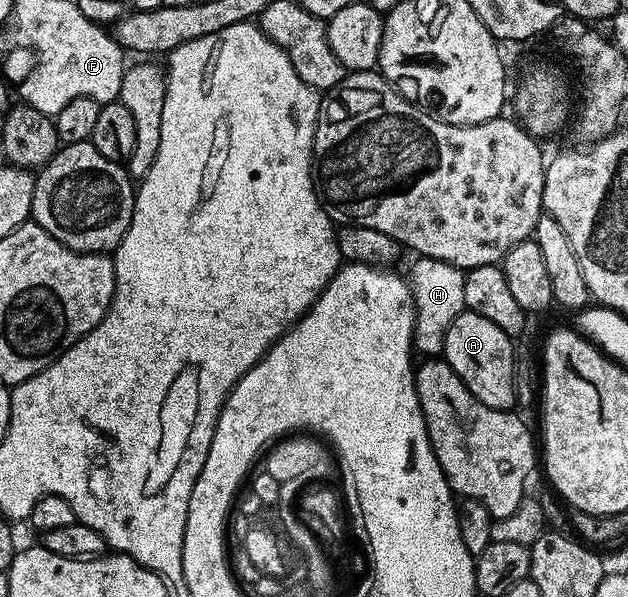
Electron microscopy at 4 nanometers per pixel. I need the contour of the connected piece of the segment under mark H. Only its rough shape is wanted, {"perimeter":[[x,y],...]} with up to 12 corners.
{"perimeter":[[413,259],[414,345],[441,355],[462,311],[465,273]]}

